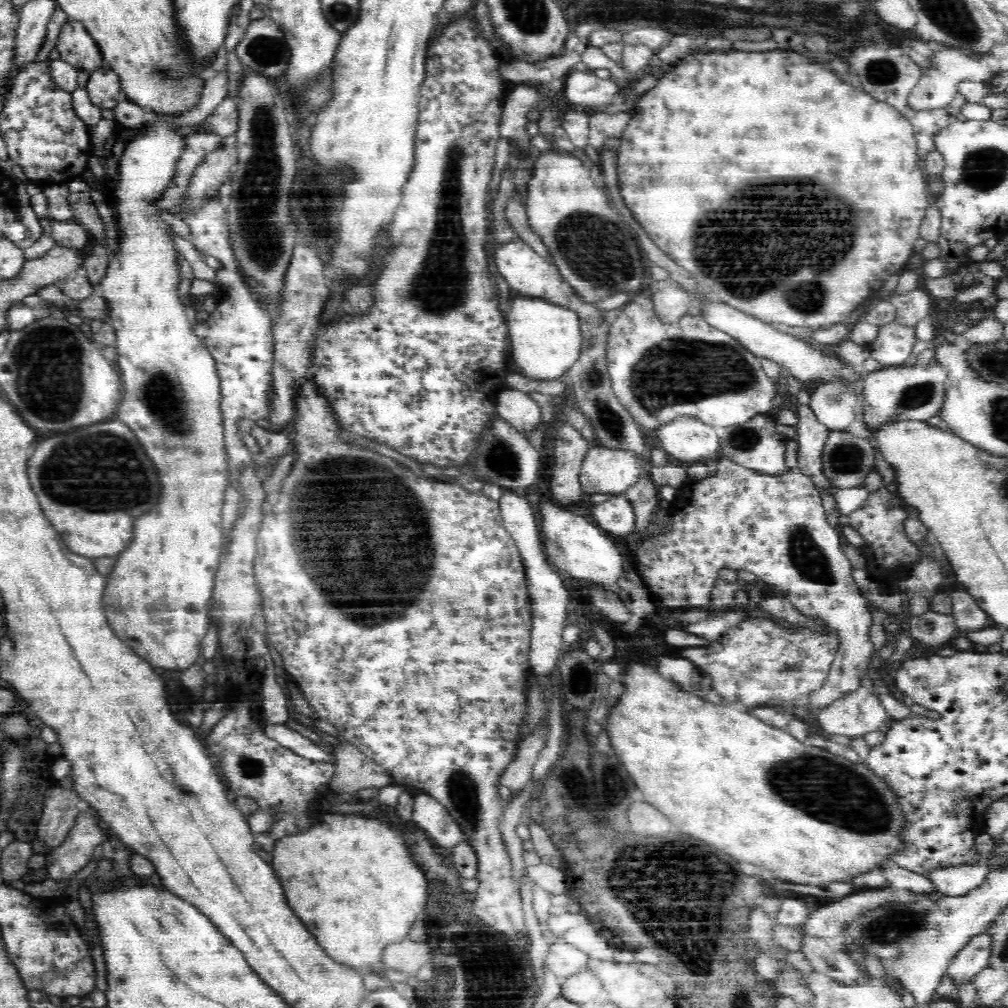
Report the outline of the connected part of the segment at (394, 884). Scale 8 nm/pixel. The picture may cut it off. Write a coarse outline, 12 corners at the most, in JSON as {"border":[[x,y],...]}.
{"border":[[330,812],[279,838],[288,906],[334,962],[383,948],[428,898],[402,834]]}

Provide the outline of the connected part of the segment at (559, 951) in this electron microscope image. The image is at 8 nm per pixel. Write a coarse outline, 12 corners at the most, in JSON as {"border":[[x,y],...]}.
{"border":[[554,944],[548,970],[568,978],[587,969],[586,953],[570,944]]}

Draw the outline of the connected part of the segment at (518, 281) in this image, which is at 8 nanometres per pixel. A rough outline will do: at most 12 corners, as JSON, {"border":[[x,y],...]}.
{"border":[[522,239],[496,245],[495,273],[517,296],[563,308],[573,293]]}

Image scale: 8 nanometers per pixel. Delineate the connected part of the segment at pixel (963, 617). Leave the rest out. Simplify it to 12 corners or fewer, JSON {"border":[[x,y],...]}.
{"border":[[954,585],[948,597],[957,628],[988,626],[988,613],[966,588]]}

